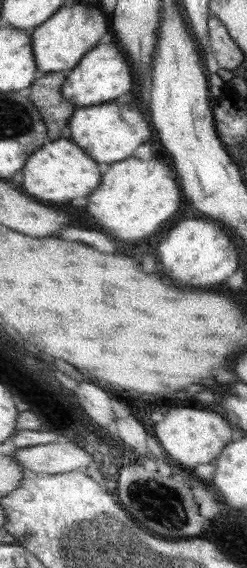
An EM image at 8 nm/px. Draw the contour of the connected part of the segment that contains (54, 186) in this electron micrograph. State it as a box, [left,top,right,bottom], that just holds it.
[22,137,102,203]

